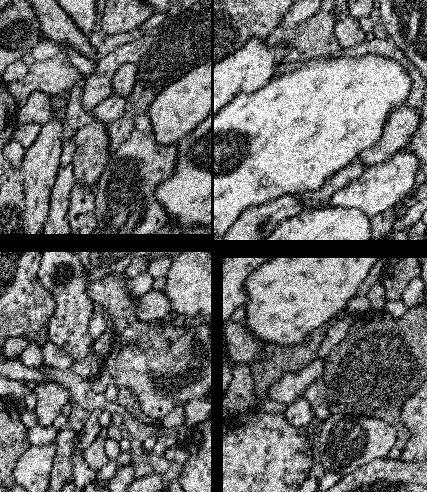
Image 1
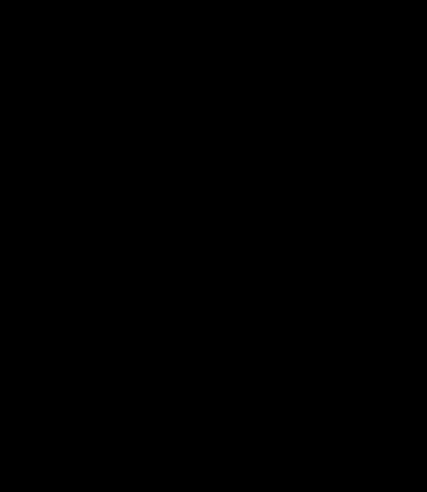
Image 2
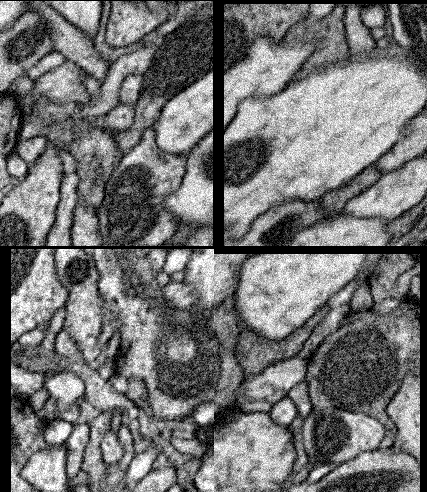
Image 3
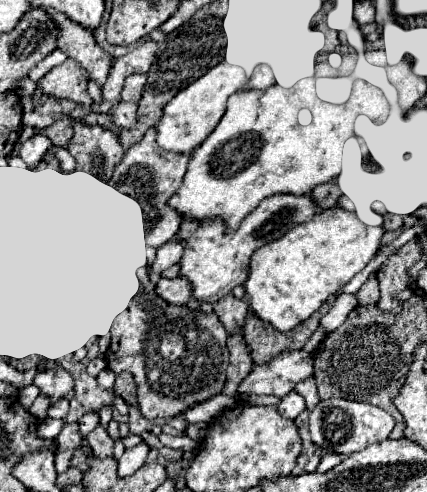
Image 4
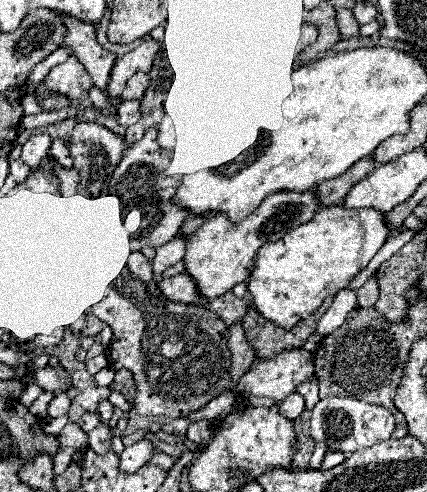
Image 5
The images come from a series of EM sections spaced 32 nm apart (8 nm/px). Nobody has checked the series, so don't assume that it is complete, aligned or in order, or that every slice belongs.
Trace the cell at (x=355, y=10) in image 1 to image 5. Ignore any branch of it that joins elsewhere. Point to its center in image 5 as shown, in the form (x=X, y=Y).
(x=366, y=13)

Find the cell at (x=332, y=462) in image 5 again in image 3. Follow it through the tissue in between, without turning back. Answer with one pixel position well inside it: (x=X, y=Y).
(x=319, y=470)

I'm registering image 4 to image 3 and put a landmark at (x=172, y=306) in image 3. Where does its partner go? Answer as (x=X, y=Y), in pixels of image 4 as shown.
(x=162, y=304)

